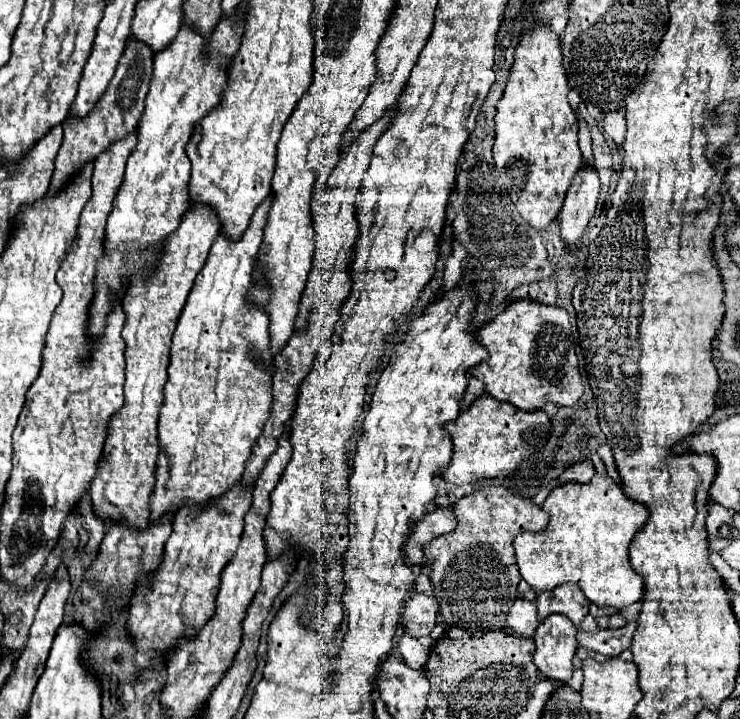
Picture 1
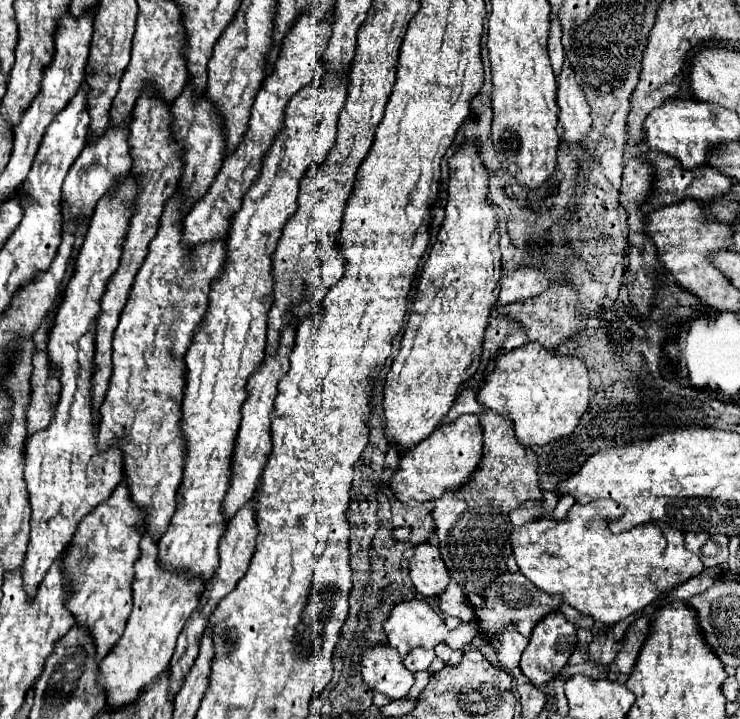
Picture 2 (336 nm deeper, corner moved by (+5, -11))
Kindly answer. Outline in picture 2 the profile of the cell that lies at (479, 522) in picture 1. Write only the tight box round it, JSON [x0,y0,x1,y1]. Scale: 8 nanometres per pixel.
[433,410,541,590]

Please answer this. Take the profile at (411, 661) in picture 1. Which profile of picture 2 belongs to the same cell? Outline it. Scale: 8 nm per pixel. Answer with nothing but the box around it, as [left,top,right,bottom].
[403,648,435,672]

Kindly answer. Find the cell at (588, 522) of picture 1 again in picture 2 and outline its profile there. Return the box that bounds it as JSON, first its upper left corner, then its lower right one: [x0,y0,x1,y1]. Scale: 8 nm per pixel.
[511,500,703,624]

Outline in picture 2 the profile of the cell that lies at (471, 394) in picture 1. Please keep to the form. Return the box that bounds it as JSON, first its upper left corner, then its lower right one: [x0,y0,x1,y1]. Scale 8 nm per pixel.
[447,388,485,420]

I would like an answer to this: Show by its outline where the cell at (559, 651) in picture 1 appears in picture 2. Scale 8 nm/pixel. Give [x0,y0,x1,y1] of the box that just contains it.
[521,612,577,686]

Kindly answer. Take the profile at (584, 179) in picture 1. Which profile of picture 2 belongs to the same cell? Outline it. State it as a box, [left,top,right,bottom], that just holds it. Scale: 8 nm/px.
[557,64,591,142]

